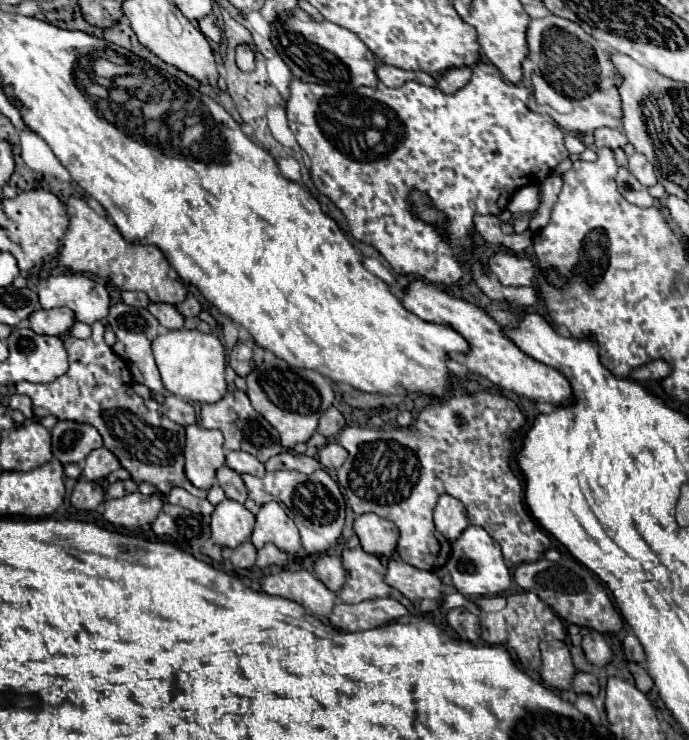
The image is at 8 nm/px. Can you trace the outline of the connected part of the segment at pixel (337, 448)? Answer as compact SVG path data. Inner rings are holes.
M328 443L318 451L318 461L322 463L324 469L340 469L346 457L348 451L340 443Z

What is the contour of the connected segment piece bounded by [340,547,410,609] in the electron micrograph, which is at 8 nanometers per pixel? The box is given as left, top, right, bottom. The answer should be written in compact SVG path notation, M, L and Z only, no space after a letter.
M356 547L356 549L346 549L342 553L342 561L344 561L344 569L348 571L346 585L340 591L344 603L360 603L366 599L394 597L410 609L408 599L404 599L396 589L384 583L386 567L380 563L376 555L364 553L362 547Z

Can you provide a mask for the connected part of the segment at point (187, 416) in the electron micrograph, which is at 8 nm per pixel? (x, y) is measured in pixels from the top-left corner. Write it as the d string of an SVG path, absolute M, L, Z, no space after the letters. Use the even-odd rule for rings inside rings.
M166 395L166 399L164 399L164 411L178 425L196 423L194 407L188 401L184 401L184 399L176 397L176 395Z

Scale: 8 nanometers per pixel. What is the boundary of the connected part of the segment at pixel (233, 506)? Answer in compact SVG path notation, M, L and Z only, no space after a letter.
M224 499L212 513L212 539L220 547L238 547L254 529L254 515L240 503Z

